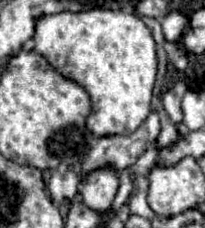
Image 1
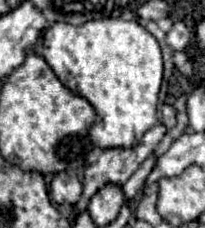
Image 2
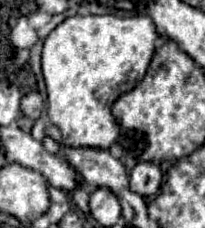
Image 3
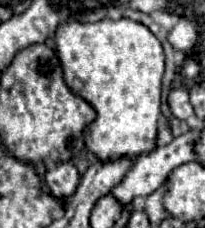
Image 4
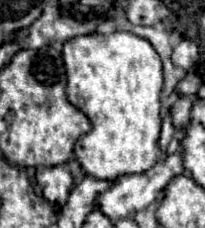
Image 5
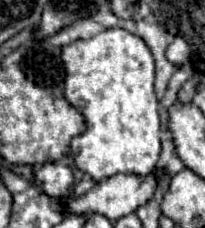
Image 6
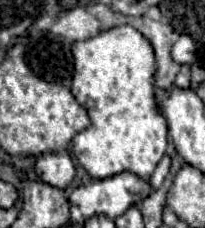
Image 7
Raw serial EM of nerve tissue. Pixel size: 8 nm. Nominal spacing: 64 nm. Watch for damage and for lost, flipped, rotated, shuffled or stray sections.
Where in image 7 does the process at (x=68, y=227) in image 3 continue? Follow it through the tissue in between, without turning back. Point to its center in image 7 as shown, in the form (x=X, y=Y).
(x=131, y=225)

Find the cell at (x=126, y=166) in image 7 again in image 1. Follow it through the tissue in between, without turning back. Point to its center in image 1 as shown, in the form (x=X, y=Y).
(x=112, y=55)

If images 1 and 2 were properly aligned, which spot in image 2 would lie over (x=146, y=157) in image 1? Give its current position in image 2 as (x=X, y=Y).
(x=152, y=162)

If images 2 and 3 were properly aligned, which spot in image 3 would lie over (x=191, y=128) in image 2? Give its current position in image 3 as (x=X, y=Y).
(x=15, y=122)

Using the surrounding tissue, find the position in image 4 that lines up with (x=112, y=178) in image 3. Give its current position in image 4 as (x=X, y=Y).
(x=98, y=180)

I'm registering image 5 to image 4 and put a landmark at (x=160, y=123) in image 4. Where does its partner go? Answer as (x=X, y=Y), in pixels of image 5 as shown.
(x=157, y=135)

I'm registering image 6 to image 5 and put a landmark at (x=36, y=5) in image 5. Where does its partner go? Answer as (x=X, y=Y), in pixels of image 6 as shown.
(x=27, y=5)

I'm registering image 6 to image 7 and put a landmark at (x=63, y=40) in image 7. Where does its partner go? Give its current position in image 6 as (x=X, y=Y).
(x=58, y=46)

